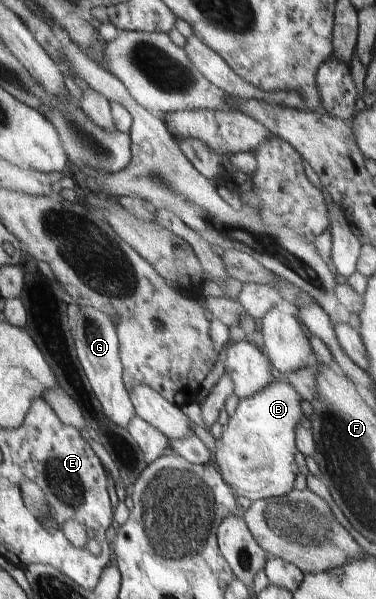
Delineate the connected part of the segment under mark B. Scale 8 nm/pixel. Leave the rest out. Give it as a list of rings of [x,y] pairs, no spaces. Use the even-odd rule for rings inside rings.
[[[281,377],[255,396],[239,400],[230,421],[222,427],[221,436],[216,443],[217,450],[213,454],[213,462],[222,472],[229,486],[233,487],[236,496],[246,496],[255,502],[288,495],[295,488],[295,480],[299,474],[296,430],[305,417],[301,408],[301,398],[302,396],[289,380]]]

